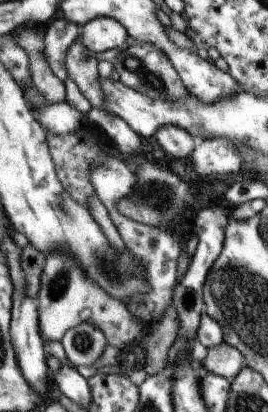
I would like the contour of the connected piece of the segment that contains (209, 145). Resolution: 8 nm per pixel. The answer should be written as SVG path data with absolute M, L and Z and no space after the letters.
M224 137L198 141L191 152L193 171L200 178L225 176L241 171L241 158L233 142Z

